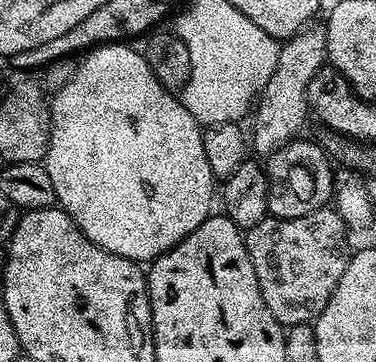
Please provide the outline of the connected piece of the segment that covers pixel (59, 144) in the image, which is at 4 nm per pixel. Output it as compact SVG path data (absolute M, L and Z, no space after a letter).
M103 44L91 49L79 61L76 68L76 76L60 88L60 92L53 95L50 102L50 143L44 159L44 165L48 176L52 176L52 188L57 205L65 210L68 216L100 248L112 252L116 256L130 258L139 264L149 263L160 257L164 252L172 249L180 240L184 240L205 218L210 217L212 207L216 202L216 179L212 168L208 168L208 156L204 156L204 144L202 143L202 130L198 121L188 112L188 108L171 91L161 86L160 80L153 74L152 68L146 62L145 53L133 50L130 44Z

